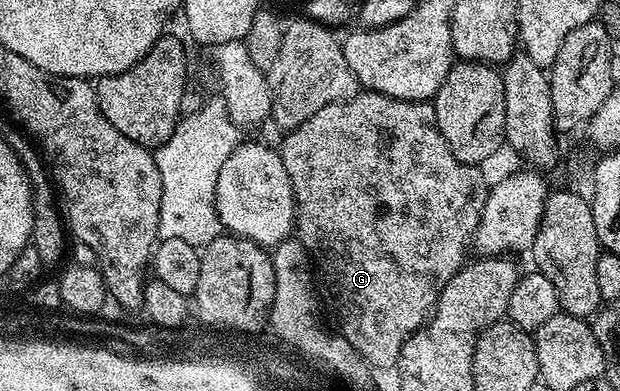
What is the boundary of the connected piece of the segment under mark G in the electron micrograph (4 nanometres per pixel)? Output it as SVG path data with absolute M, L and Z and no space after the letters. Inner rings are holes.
M366 90L347 101L323 105L323 109L319 109L319 113L314 113L312 117L307 117L303 125L284 132L279 150L283 169L287 169L287 177L291 181L293 199L297 202L295 235L312 256L323 287L325 282L325 287L329 290L329 299L333 302L333 311L337 314L338 325L341 326L337 326L339 334L350 342L370 368L396 368L403 345L417 330L425 326L426 319L437 306L437 298L441 295L437 292L437 287L443 290L441 283L446 286L447 281L451 281L451 277L455 277L455 273L461 270L466 262L465 246L470 246L476 233L487 194L487 182L485 183L484 177L481 176L482 168L471 163L460 163L454 157L447 141L443 141L439 133L432 102L403 101Z

